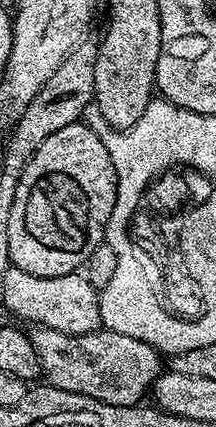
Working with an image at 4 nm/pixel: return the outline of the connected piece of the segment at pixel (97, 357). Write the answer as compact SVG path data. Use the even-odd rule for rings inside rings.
M36 326L29 331L29 335L49 385L100 400L104 404L139 405L164 370L164 362L158 359L161 358L159 351L151 343L105 328L87 334L65 334Z

